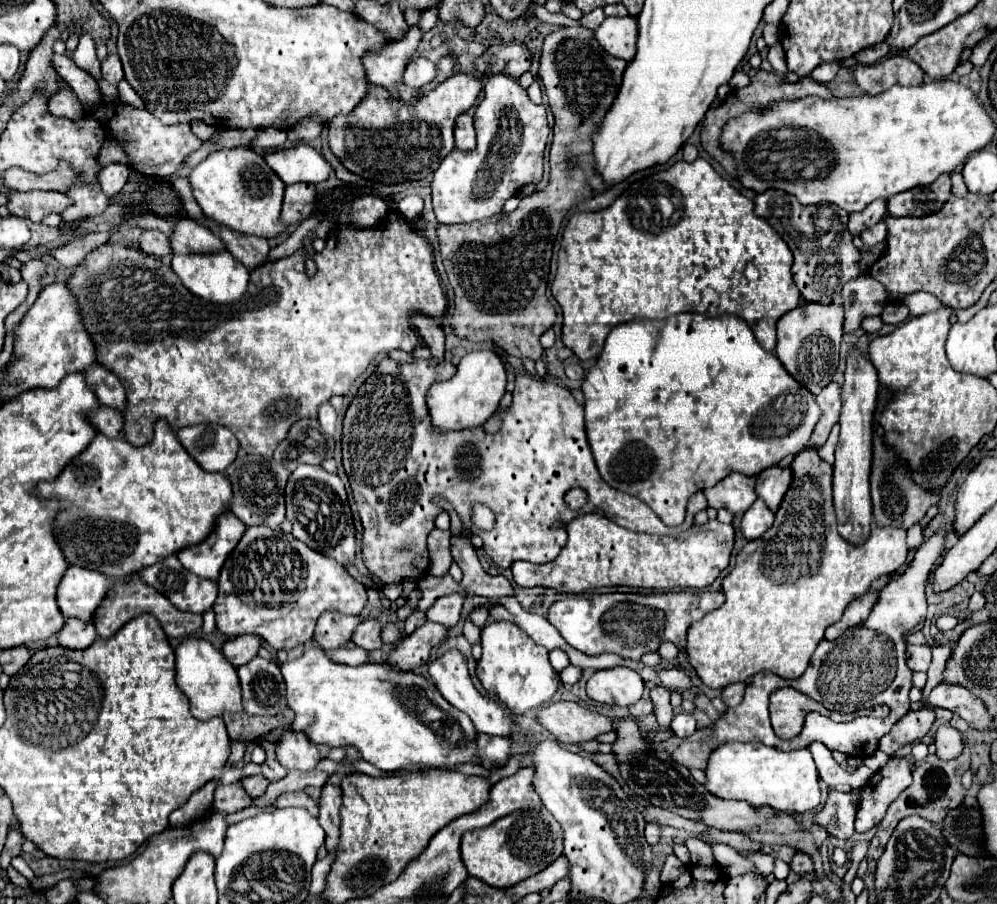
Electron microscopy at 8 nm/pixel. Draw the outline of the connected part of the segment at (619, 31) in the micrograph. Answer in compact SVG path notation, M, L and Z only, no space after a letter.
M635 16L625 18L605 18L605 22L595 30L597 42L611 52L615 58L623 58L631 62L637 52L637 36L639 26Z

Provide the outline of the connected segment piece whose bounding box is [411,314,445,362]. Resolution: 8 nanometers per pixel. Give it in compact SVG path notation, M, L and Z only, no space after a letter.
M413 314L411 322L413 322L413 328L419 332L419 336L423 338L423 342L429 346L429 350L433 354L433 360L437 360L437 362L443 360L445 332L441 328L441 322L433 320L433 318L427 318L423 314Z

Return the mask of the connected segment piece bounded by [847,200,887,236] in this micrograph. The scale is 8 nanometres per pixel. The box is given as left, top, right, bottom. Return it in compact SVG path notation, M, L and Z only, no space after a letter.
M875 200L871 202L865 210L855 212L849 216L849 232L853 236L859 236L865 228L875 226L879 220L883 220L883 216L887 214L887 202L885 200Z

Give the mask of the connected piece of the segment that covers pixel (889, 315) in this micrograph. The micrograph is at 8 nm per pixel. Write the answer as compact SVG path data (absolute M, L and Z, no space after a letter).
M889 306L883 310L883 320L889 324L899 324L909 316L909 310L905 306Z

